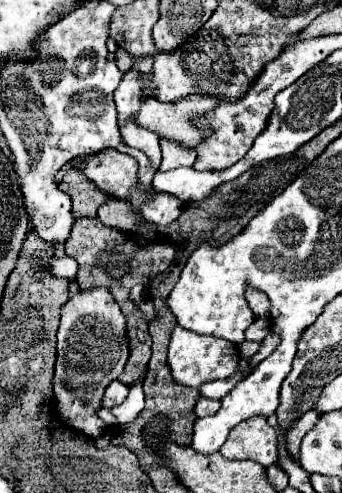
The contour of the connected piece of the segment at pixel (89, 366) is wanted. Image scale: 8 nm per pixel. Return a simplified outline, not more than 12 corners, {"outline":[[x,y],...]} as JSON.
{"outline":[[107,289],[71,297],[53,375],[61,419],[91,439],[123,373],[125,317]]}

